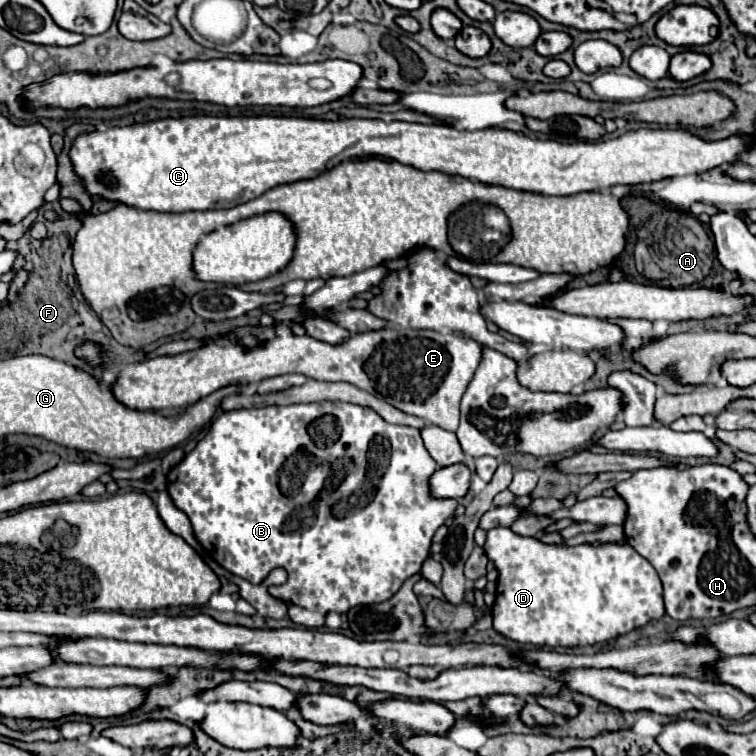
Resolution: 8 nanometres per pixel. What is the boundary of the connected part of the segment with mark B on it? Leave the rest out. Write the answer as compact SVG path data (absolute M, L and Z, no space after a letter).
M313 402L313 404L289 404L289 406L265 406L265 408L251 408L251 410L229 410L215 418L207 430L207 434L197 442L193 452L189 452L179 466L175 466L167 474L167 490L179 510L183 510L195 530L195 538L199 544L231 574L251 582L261 584L267 574L283 566L289 574L289 580L283 586L269 586L269 594L281 598L283 602L297 604L301 608L317 610L317 612L349 612L355 606L363 604L377 604L389 600L401 584L421 570L423 560L429 556L431 538L441 524L449 516L453 516L457 508L455 498L433 498L429 494L429 478L433 470L437 470L437 462L431 458L427 448L423 446L421 432L411 426L399 426L385 422L375 410L349 404L349 402Z

